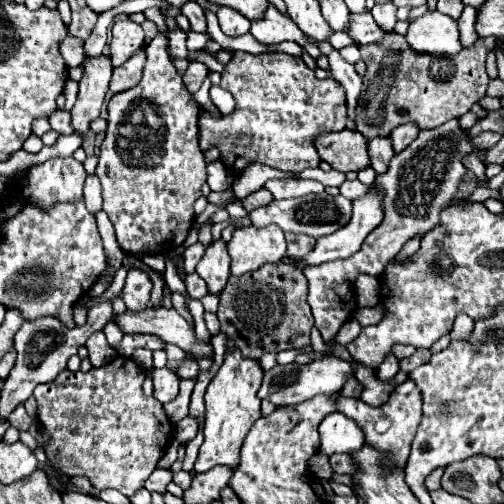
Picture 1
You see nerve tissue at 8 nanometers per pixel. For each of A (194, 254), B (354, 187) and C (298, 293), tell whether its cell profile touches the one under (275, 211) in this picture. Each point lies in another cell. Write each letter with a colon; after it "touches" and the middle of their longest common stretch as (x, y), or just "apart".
A: apart
B: touches (345, 197)
C: apart

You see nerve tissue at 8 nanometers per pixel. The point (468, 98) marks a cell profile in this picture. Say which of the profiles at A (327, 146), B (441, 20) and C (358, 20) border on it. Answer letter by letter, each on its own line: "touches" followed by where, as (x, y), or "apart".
A: touches (360, 133)
B: touches (427, 52)
C: touches (375, 42)

